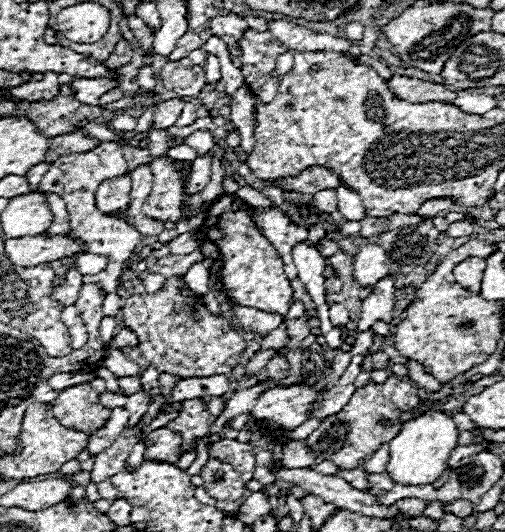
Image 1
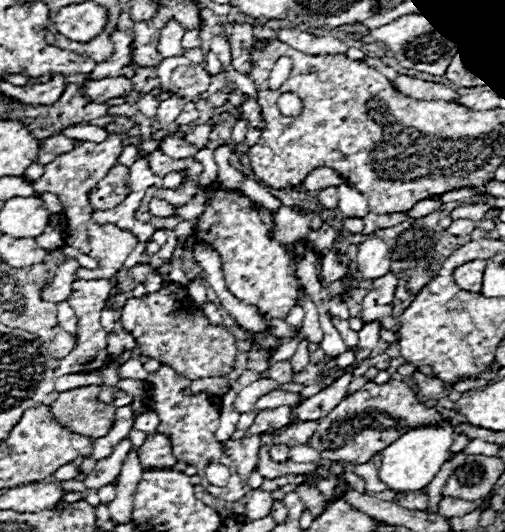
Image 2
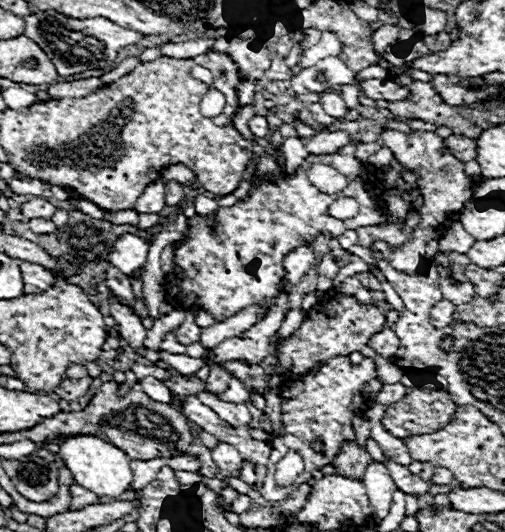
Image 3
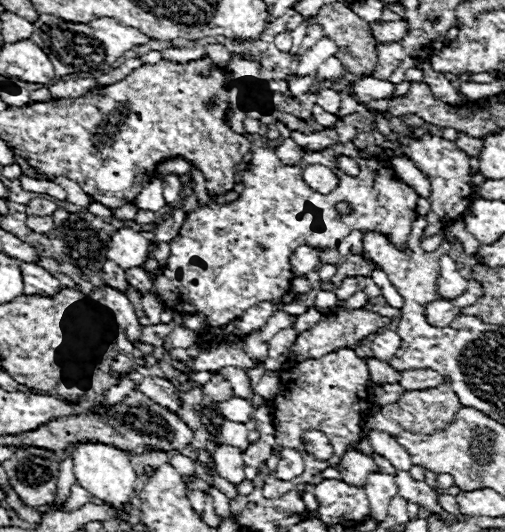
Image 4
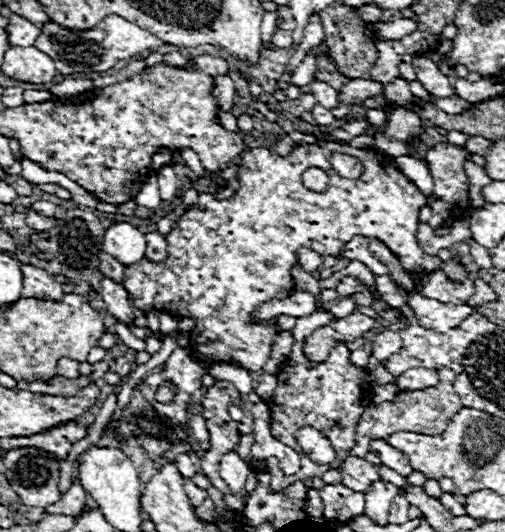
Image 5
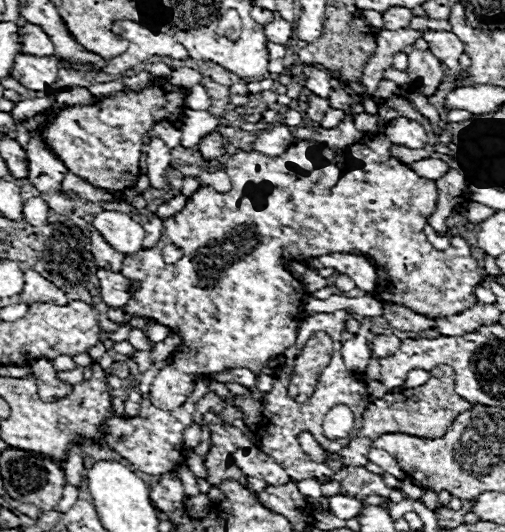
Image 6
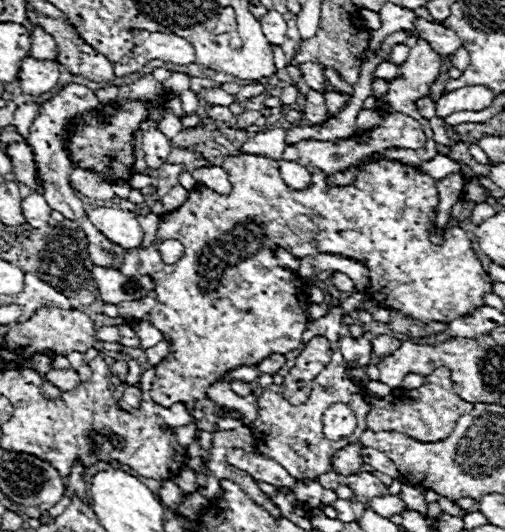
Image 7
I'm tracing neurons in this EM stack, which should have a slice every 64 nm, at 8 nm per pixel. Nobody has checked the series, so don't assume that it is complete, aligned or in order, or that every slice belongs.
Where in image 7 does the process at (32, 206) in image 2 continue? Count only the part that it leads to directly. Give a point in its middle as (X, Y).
(500, 236)

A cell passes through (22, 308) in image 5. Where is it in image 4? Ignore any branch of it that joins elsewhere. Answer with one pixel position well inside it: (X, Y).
(35, 335)

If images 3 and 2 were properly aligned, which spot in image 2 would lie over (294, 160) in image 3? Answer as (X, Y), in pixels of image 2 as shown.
(210, 160)

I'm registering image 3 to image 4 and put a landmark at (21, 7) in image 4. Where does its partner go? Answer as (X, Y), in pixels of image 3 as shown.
(21, 7)

